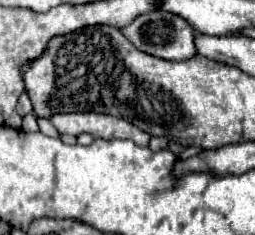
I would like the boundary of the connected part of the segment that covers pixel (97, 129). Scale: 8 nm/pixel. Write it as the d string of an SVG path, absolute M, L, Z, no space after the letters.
M56 113L50 117L52 125L60 133L68 135L82 135L90 133L94 139L132 139L136 145L148 145L150 135L140 131L136 125L122 117L112 117L112 115L102 115L102 113Z

